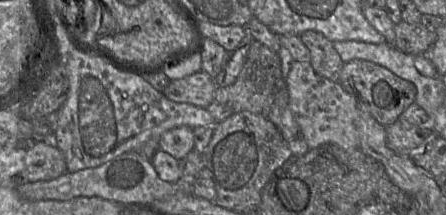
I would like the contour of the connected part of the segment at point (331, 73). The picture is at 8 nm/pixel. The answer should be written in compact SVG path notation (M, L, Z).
M313 30L303 32L300 39L310 52L310 64L314 71L329 80L338 80L344 63L335 50L333 42Z

